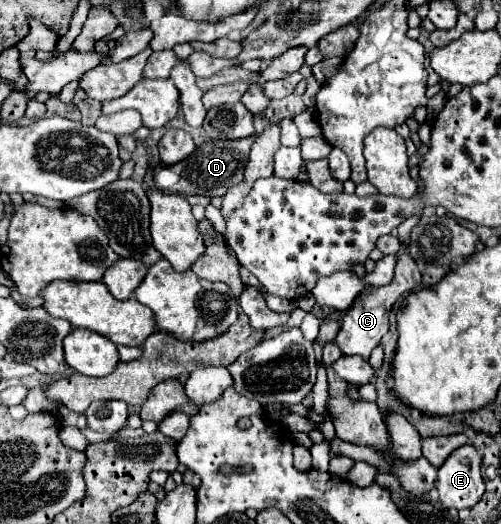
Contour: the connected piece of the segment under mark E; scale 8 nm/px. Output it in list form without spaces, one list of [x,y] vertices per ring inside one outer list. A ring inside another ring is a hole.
[[[472,445],[456,449],[438,469],[436,491],[446,508],[474,507],[484,493],[482,457]]]

